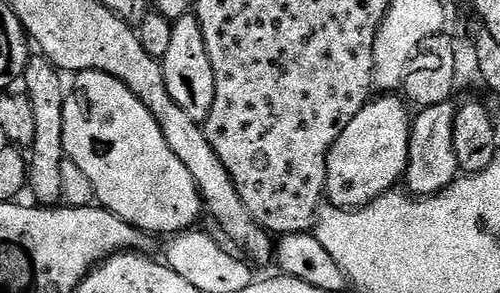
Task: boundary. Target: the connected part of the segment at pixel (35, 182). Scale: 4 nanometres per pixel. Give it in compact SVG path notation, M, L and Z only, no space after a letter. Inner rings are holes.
M41 55L31 56L22 76L22 84L24 83L26 87L24 93L32 106L35 122L34 141L28 153L27 184L29 192L32 191L35 197L33 197L33 200L42 207L55 206L62 199L63 187L60 169L61 163L66 159L65 149L63 147L63 103L65 101L66 89L64 85L62 87L61 79L63 80L59 70L54 68L54 65Z

